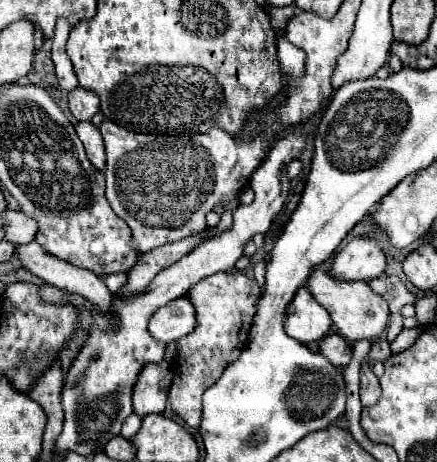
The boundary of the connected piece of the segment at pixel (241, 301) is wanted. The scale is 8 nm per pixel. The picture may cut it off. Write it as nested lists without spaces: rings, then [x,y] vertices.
[[[234,271],[234,273],[216,273],[206,277],[204,281],[196,283],[188,297],[196,307],[196,329],[192,335],[186,335],[176,341],[178,355],[172,361],[170,369],[174,373],[170,385],[170,405],[172,409],[190,425],[200,427],[200,413],[202,413],[202,393],[218,381],[226,365],[238,359],[242,347],[246,343],[254,313],[256,313],[256,299],[260,295],[260,287],[256,279]]]

